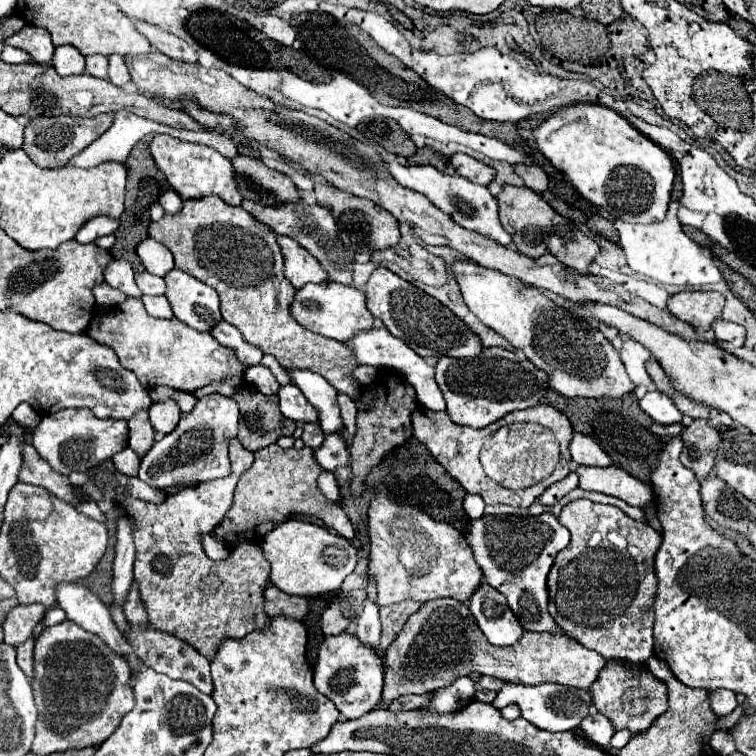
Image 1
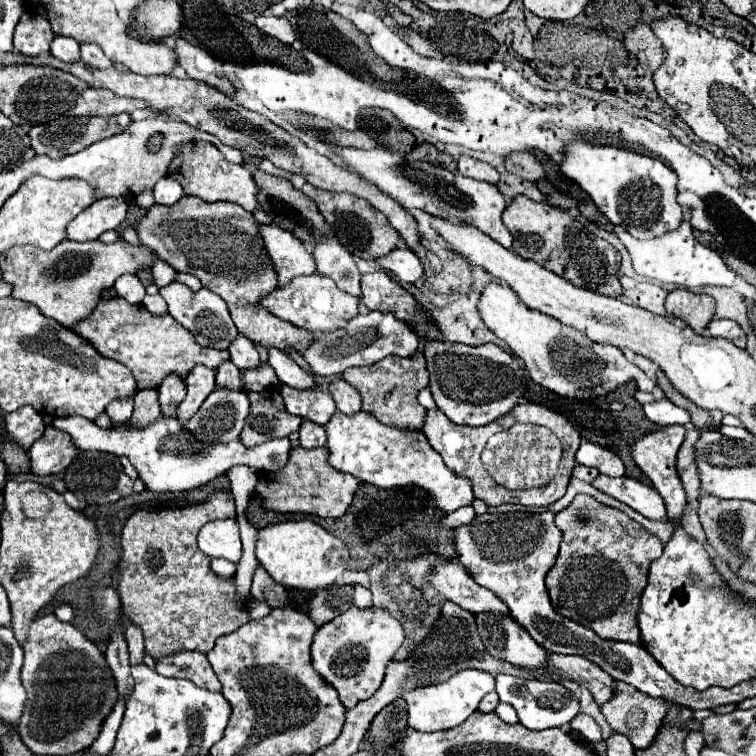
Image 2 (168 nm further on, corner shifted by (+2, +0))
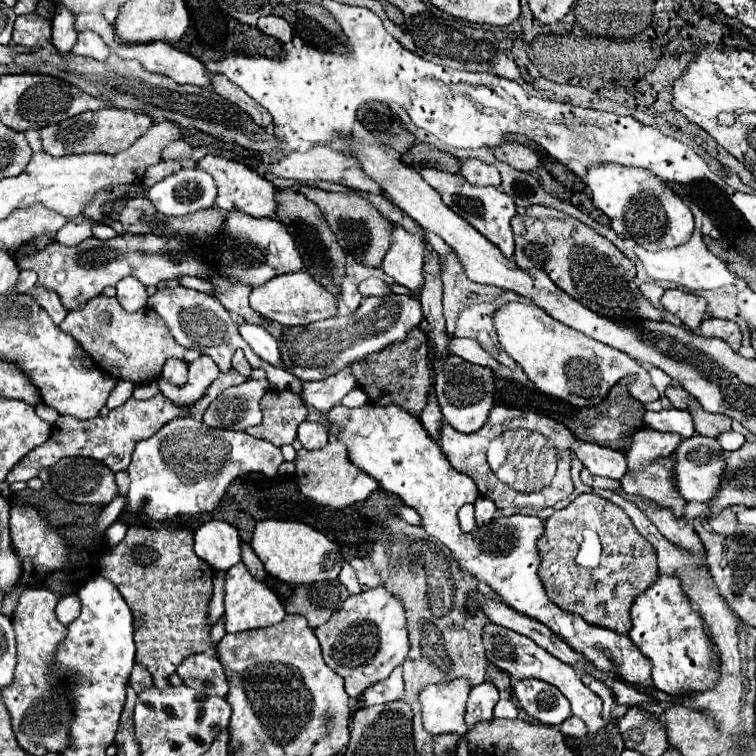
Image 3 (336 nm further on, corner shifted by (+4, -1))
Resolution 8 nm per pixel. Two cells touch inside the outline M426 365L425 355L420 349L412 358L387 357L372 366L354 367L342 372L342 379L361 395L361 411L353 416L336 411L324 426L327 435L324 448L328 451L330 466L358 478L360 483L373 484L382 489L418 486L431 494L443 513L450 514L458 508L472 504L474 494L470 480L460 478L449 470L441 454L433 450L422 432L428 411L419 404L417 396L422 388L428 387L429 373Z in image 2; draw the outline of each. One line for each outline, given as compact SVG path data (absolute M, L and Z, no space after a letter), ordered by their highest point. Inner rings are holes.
M423 350L412 358L387 357L372 366L354 367L342 372L345 379L362 398L361 411L374 416L378 422L401 430L422 430L428 412L419 404L418 392L428 387L429 373Z
M339 411L324 426L330 466L346 472L360 483L373 484L377 488L390 489L418 486L435 499L443 513L450 514L474 501L470 480L460 478L445 466L441 454L433 450L422 430L401 430L381 424L365 411L346 416Z

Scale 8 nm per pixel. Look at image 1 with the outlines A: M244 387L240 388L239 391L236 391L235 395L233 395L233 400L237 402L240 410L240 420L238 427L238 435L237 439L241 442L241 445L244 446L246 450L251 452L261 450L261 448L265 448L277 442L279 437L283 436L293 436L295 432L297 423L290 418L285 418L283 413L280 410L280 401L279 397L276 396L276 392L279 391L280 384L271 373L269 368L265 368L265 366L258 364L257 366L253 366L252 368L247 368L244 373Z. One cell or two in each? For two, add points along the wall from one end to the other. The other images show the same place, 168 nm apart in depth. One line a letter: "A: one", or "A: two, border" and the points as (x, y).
A: two, border (245, 384), (250, 384), (265, 394), (275, 394)

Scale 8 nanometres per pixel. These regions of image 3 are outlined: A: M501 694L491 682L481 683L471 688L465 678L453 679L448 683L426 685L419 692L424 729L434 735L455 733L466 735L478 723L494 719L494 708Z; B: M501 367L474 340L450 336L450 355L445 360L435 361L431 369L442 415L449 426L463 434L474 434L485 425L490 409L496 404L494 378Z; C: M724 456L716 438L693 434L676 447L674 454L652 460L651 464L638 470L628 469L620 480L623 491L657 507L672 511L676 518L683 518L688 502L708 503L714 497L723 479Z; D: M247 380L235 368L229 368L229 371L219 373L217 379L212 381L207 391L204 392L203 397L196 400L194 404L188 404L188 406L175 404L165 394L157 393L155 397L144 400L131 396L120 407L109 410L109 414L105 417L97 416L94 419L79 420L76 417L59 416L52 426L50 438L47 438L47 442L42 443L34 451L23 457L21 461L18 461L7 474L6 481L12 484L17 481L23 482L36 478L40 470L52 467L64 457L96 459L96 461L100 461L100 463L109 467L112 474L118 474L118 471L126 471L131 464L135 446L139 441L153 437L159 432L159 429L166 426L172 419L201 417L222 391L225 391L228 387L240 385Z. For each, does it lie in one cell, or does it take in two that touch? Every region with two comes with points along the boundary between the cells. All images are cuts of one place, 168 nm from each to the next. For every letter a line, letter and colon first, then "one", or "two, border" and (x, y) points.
A: two, border (472, 688), (467, 695), (463, 716), (468, 729)
B: two, border (450, 354), (457, 354), (465, 360), (486, 366), (496, 375)
C: two, border (673, 455), (671, 466), (672, 484), (675, 491), (687, 502)
D: one

